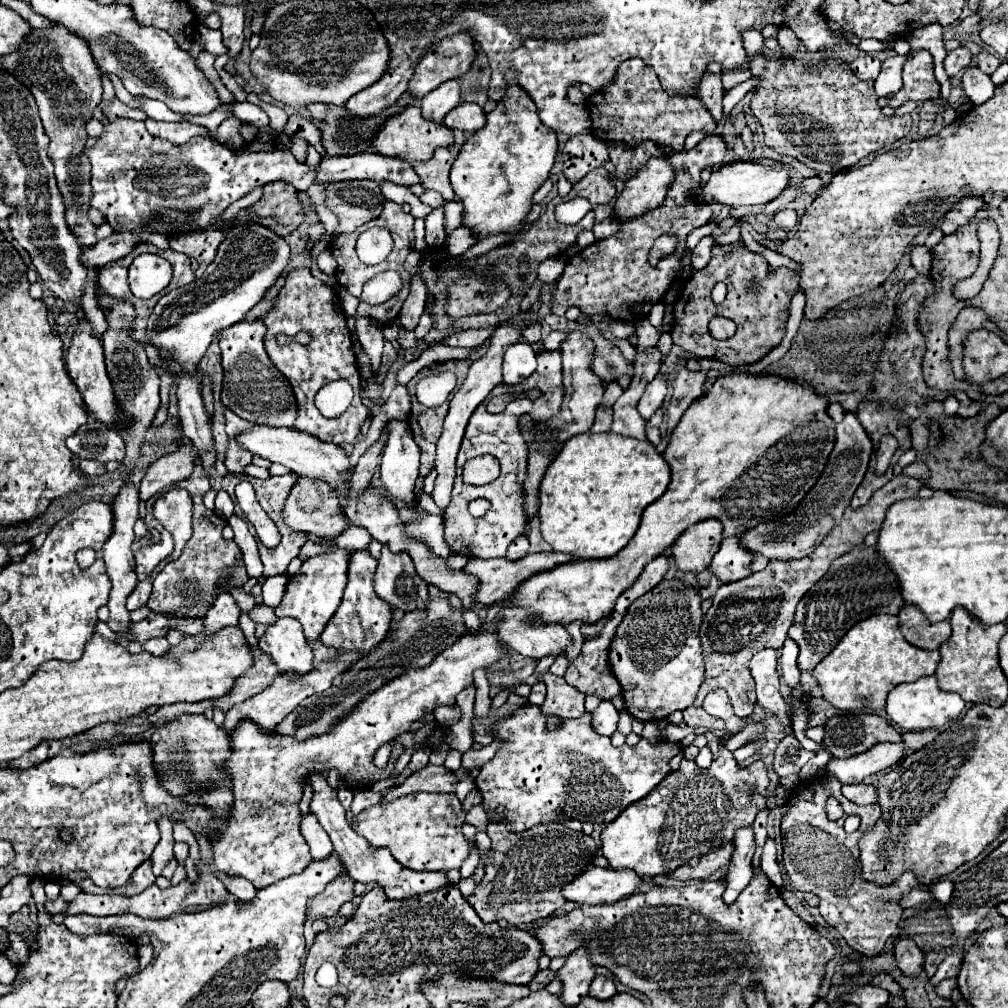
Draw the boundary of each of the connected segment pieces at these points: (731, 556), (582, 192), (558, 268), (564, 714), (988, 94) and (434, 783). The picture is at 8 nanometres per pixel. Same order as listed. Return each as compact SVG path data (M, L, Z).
M724 538L720 544L720 550L714 554L710 572L722 582L736 582L746 576L750 576L750 562L754 560L752 554L748 554L736 538Z
M604 168L592 170L588 176L584 176L580 182L574 184L572 192L574 192L574 196L588 198L592 206L606 204L616 194L616 190L610 186L610 178L608 178L608 172Z
M548 258L538 266L538 278L542 282L552 282L556 278L560 278L560 274L564 272L564 260L560 258Z
M550 672L544 674L544 684L548 686L548 694L544 704L540 706L544 716L560 716L560 718L580 718L584 710L584 694L576 692L564 678L554 676Z
M968 66L962 72L962 90L968 96L968 100L974 106L980 106L988 102L994 96L994 82L990 80L988 74L980 72L976 66Z
M428 764L426 768L414 772L412 776L408 776L404 780L404 784L400 786L392 786L390 790L386 790L386 794L382 796L380 802L390 802L394 798L406 796L410 792L454 792L454 774L450 770L446 770L444 766L432 766Z

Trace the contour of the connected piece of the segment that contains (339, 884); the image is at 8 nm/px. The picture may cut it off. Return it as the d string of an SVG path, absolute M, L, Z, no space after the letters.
M342 872L336 880L332 880L324 892L320 892L316 898L308 902L308 918L328 918L338 912L338 908L354 900L354 880Z

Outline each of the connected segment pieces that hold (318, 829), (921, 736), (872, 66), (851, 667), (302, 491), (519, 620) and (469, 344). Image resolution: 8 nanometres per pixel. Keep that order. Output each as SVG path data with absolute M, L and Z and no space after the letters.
M308 814L302 818L300 830L302 830L302 836L306 838L306 842L310 846L310 854L314 860L324 860L332 854L332 842L314 814Z
M924 730L922 732L908 732L902 735L902 741L904 744L906 744L906 752L904 752L902 760L904 760L906 756L910 756L912 752L920 750L922 746L926 746L928 742L932 742L934 738L936 738L936 732L934 732L934 730Z
M872 54L860 56L852 62L846 62L846 66L860 78L860 80L876 80L878 72L880 72L880 60Z
M876 614L848 630L838 646L814 668L814 678L822 696L834 708L876 712L886 706L886 696L894 686L934 674L938 660L938 650L922 650L904 640L896 616Z
M296 476L296 484L292 486L284 502L282 518L288 528L298 532L312 532L320 538L336 538L346 528L346 518L340 512L340 500L336 500L336 492L332 492L332 486L324 484L324 480L312 480L308 476Z
M506 608L498 624L500 640L522 656L540 660L544 656L566 654L572 638L564 626L530 624L532 618L522 608Z
M486 328L486 330L460 330L460 332L454 332L454 334L446 336L442 340L442 344L446 344L446 346L474 348L474 346L484 344L484 340L488 340L492 332L494 332L494 328Z

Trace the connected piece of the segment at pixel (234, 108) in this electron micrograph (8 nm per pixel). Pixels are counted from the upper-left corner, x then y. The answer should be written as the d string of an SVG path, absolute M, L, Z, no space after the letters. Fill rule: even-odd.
M234 102L234 104L230 104L230 114L232 114L232 112L234 112L234 116L240 118L242 122L254 124L254 126L258 126L258 128L270 124L268 114L266 114L260 106L250 104L250 102Z

